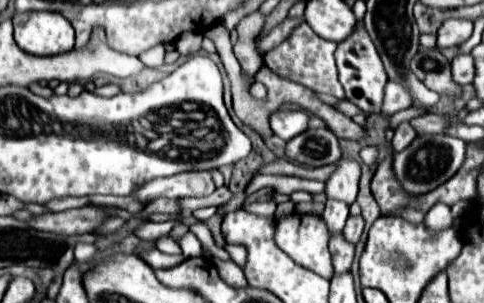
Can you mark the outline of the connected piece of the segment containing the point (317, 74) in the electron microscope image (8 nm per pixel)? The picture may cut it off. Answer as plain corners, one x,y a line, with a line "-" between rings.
301,23
291,33
289,39
285,39
273,51
265,53
265,65
285,79
311,87
315,93
327,93
327,95
335,95
337,99
343,99
345,92
337,79
337,65
335,65
335,57
333,57
335,47
337,47
337,43
321,39
307,23

